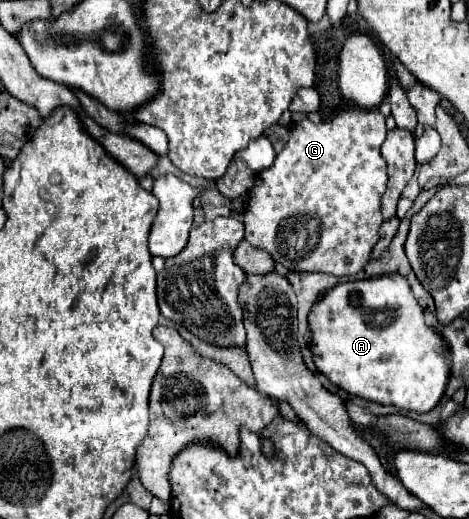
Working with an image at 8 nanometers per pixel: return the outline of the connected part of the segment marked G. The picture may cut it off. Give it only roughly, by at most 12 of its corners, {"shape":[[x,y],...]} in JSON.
{"shape":[[380,110],[294,124],[246,240],[354,276],[384,222]]}

